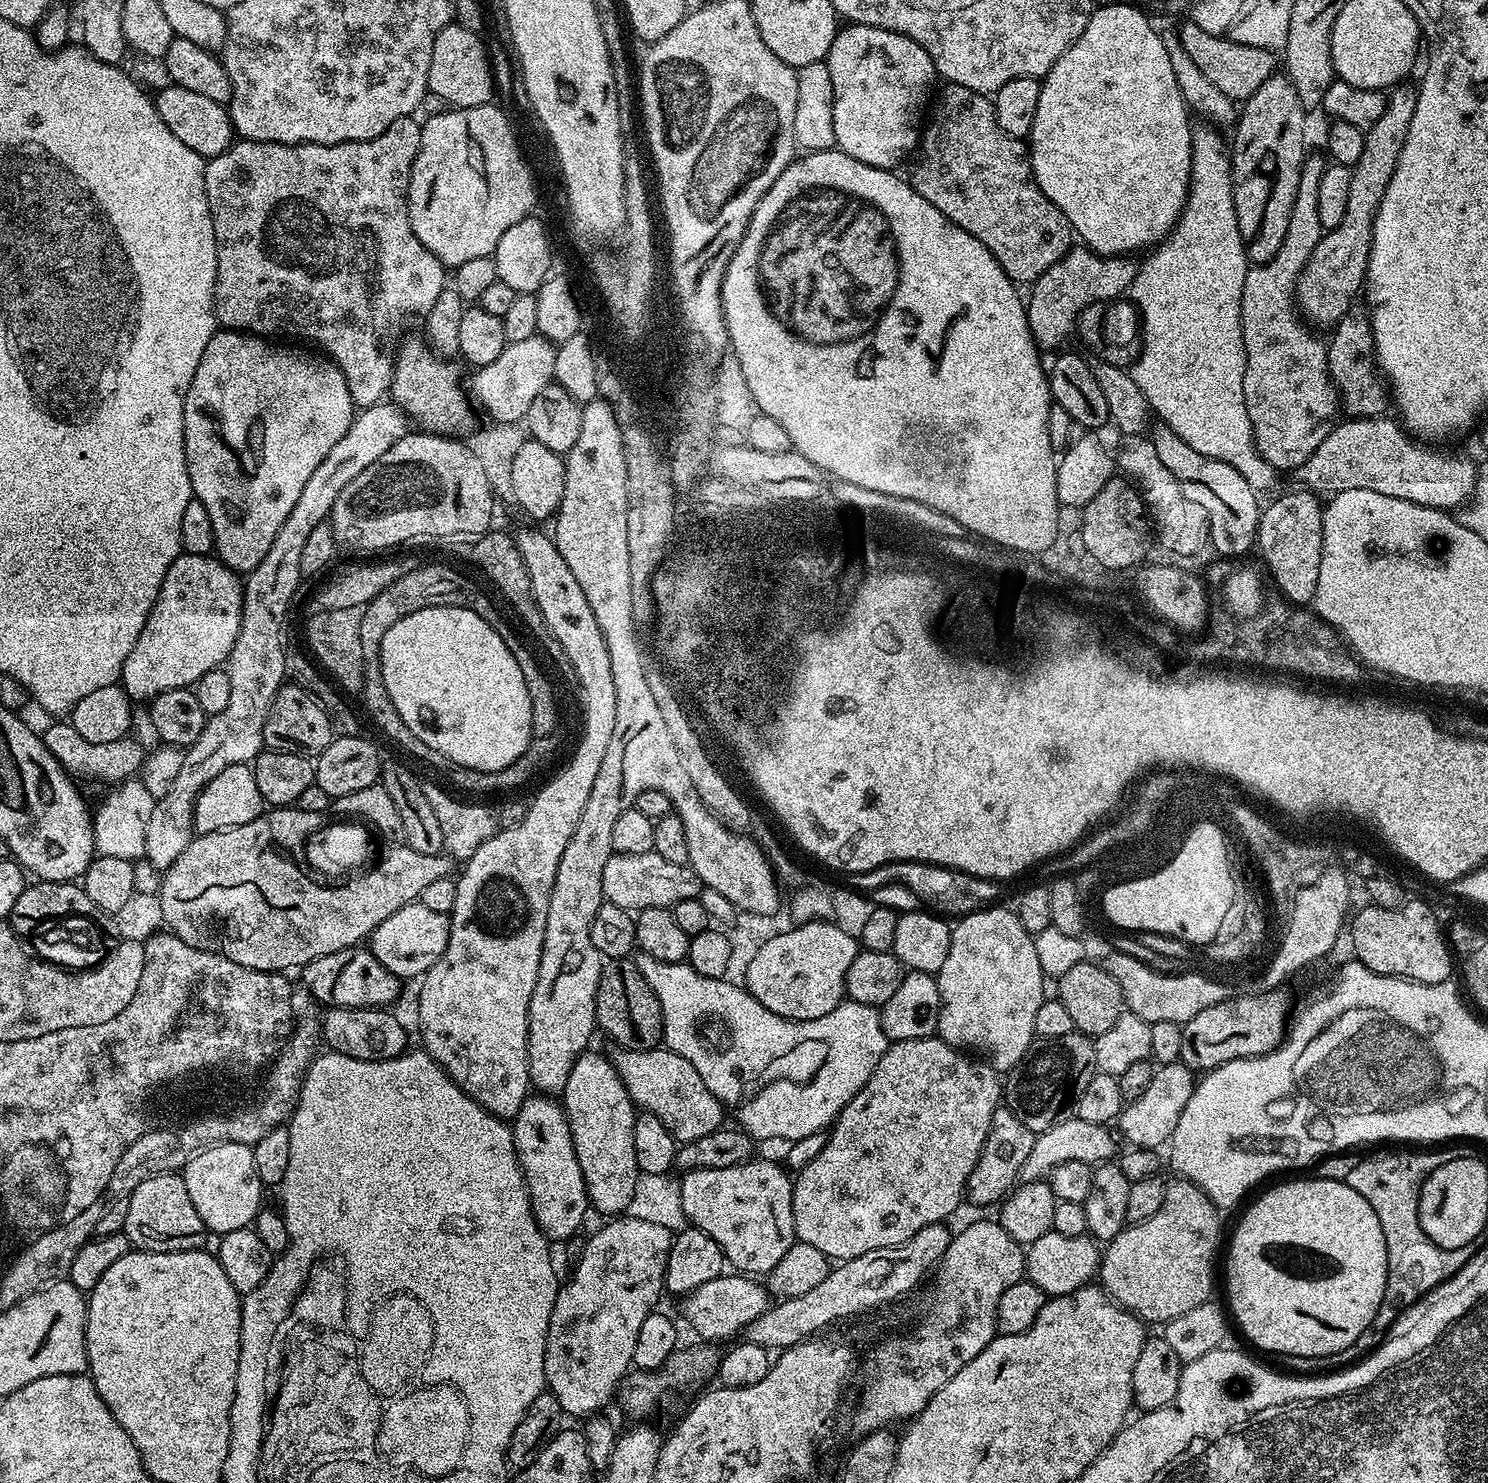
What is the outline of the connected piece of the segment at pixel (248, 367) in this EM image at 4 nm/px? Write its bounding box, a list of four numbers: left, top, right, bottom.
[184,330,354,574]

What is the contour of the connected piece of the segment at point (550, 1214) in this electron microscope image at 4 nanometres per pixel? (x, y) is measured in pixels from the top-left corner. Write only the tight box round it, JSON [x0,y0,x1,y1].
[510,1094,590,1241]

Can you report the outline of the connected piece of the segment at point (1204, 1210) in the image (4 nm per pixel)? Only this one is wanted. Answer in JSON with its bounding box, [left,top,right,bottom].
[1098,1178,1220,1326]

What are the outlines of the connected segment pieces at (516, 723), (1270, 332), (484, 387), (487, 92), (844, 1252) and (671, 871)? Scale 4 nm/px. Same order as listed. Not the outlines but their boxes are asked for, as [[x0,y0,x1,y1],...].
[[379,606,534,771],[1240,155,1338,470],[470,334,557,424],[428,22,494,108],[792,1034,1002,1262],[602,852,702,910]]

